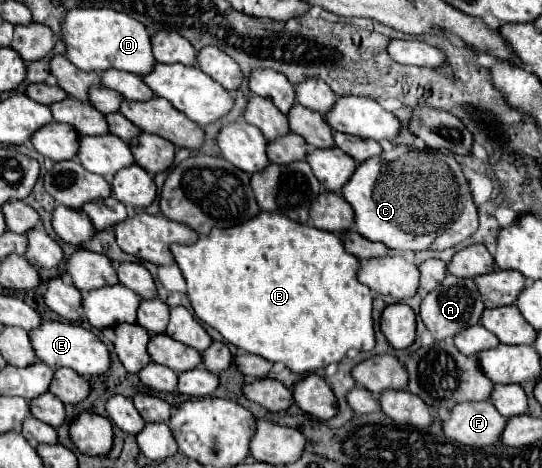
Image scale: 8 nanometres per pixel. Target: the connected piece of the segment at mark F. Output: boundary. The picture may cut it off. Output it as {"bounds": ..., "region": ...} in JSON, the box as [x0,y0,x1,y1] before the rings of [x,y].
{"bounds":[443,400,507,446],"region":[[[489,400],[465,402],[455,404],[449,418],[443,420],[443,434],[459,444],[487,446],[499,440],[505,422],[507,418],[503,418]]]}

